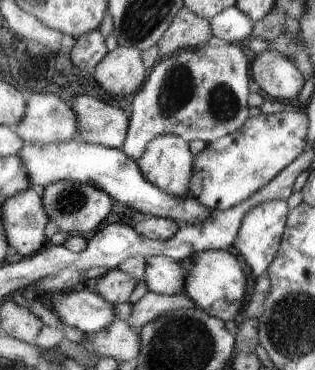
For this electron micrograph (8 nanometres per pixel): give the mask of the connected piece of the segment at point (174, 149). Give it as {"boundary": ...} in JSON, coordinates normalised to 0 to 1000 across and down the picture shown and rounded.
{"boundary":[[[505,365],[470,389],[454,419],[438,432],[454,473],[476,495],[559,532],[610,530],[610,476],[619,473],[619,416],[606,408],[606,389],[584,373],[556,365]]]}

